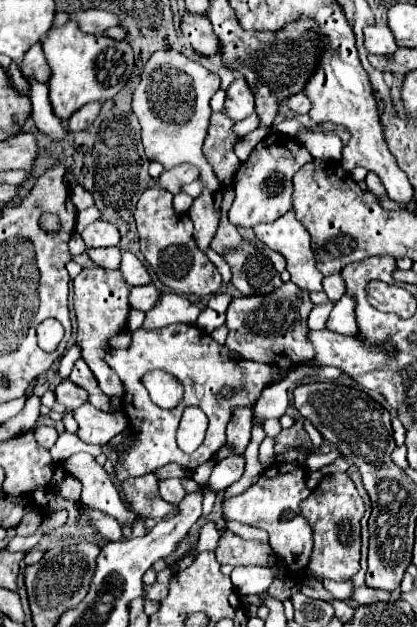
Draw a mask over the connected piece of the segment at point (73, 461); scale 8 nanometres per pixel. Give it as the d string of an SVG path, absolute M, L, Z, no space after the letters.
M74 453L64 461L64 467L70 475L82 481L82 501L88 507L116 517L120 525L138 523L138 517L132 515L132 511L128 511L122 503L120 495L114 493L112 477L94 461L92 455Z

